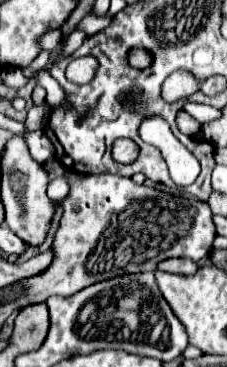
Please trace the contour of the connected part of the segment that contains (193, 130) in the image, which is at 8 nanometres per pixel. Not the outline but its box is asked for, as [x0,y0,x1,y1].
[176,110,202,136]

